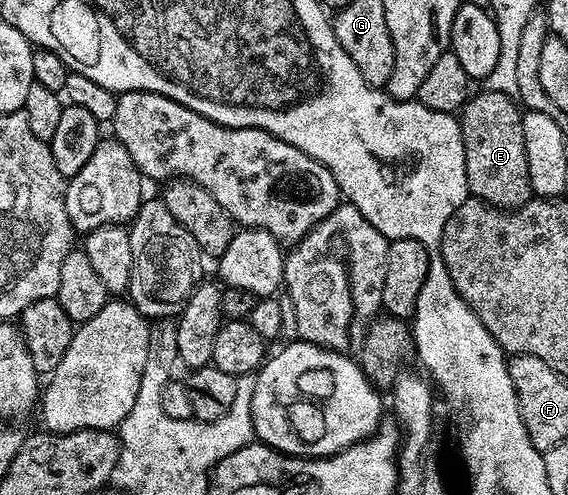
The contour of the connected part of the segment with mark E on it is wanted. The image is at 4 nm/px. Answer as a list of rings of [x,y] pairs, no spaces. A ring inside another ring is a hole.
[[[486,88],[480,90],[480,94],[472,93],[468,97],[458,115],[465,148],[467,189],[494,209],[504,212],[519,210],[533,198],[529,164],[525,161],[525,136],[521,136],[523,114],[516,99]]]

